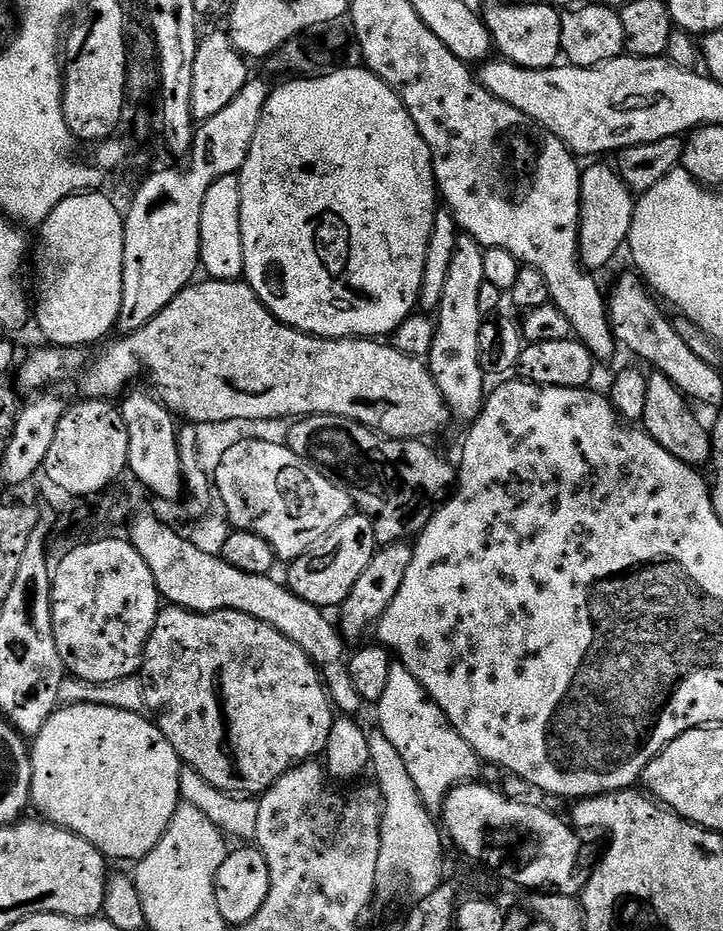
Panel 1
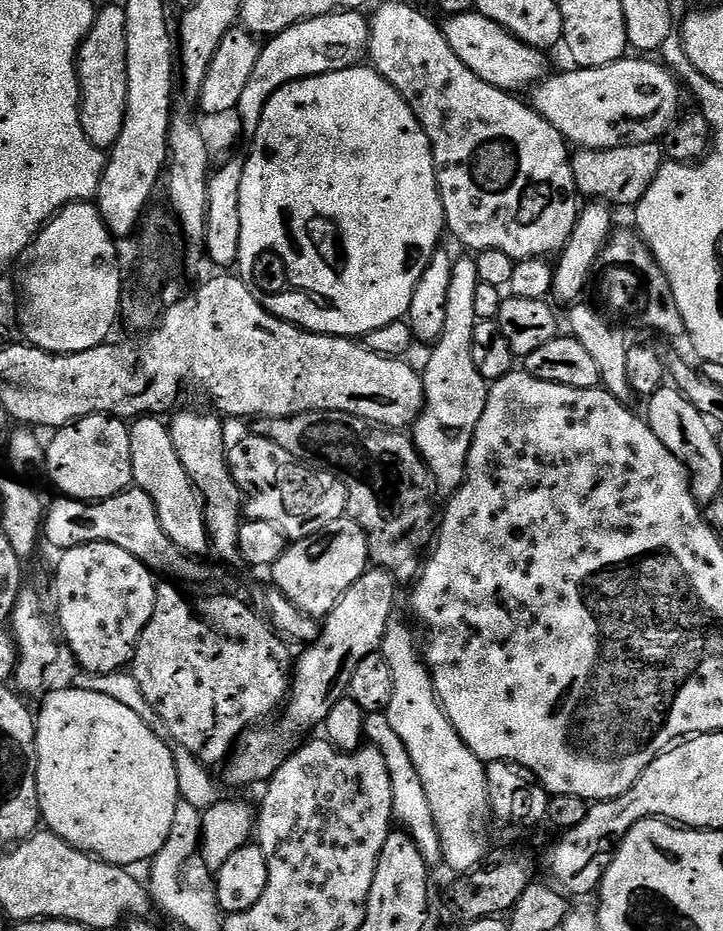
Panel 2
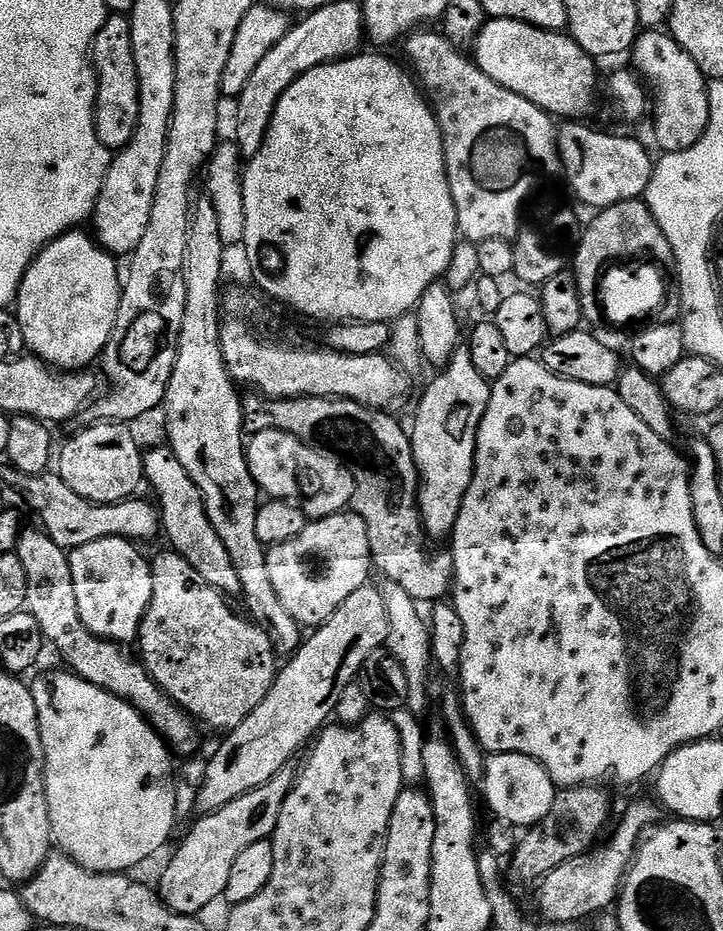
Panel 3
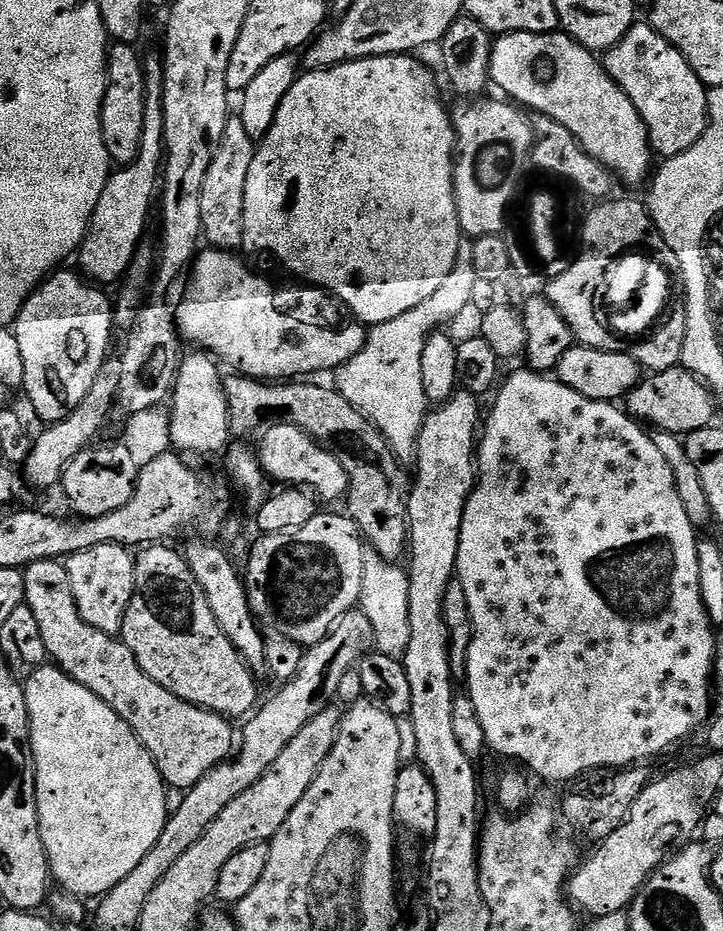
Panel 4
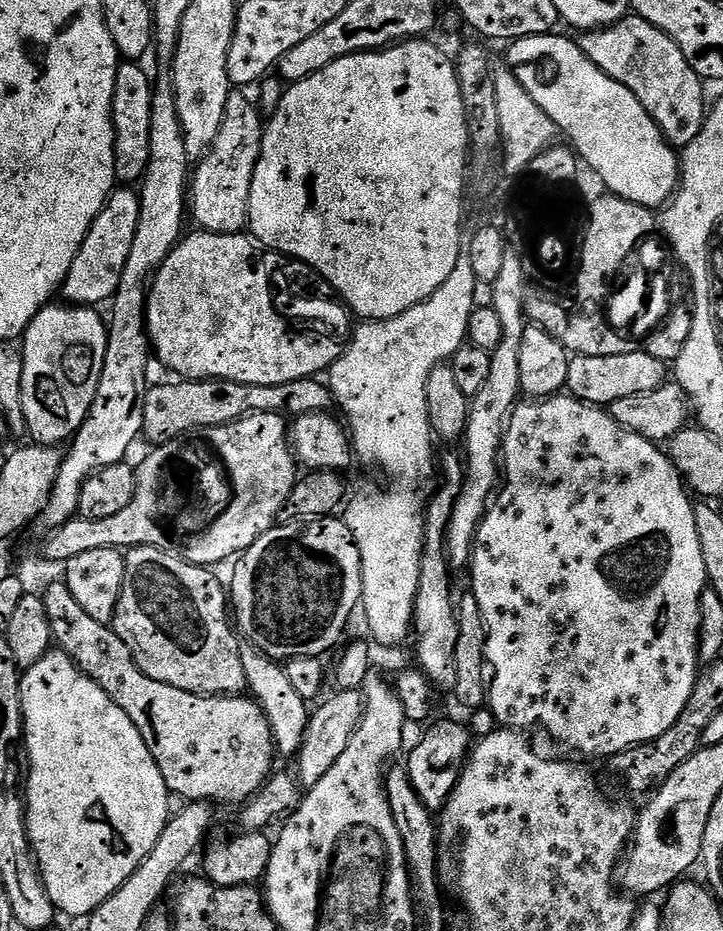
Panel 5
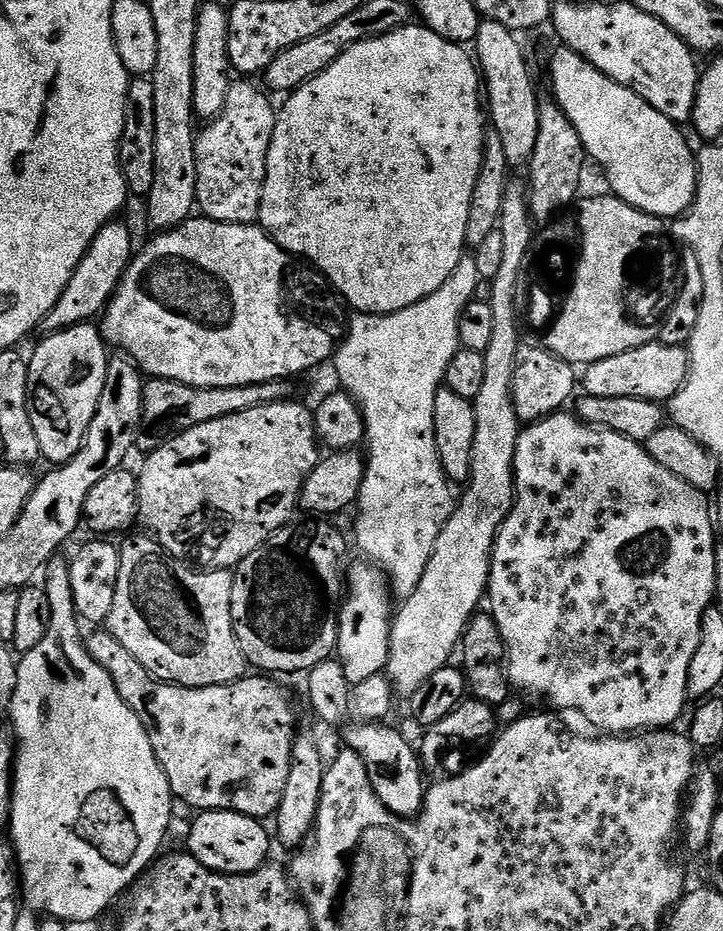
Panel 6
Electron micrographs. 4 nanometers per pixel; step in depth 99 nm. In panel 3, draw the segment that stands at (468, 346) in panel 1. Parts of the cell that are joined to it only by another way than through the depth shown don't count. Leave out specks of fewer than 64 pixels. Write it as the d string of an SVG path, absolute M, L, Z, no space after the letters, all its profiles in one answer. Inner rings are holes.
M467 347L457 348L452 359L428 384L420 405L416 408L416 421L410 427L412 461L416 463L418 477L418 513L423 531L440 540L451 537L472 481L472 466L476 457L476 435L490 402L492 389L474 370Z

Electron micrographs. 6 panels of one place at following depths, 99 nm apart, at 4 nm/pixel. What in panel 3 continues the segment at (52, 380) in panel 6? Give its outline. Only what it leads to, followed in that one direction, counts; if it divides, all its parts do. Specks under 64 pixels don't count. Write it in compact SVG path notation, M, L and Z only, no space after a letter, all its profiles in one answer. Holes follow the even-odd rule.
M84 230L51 240L32 259L16 292L14 315L19 339L35 359L56 370L84 370L101 359L120 305L122 280L115 263Z

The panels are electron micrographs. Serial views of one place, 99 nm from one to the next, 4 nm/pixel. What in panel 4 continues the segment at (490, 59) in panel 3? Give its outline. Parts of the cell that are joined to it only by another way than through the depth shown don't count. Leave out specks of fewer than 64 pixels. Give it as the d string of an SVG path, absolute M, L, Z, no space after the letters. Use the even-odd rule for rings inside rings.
M563 31L510 32L501 35L492 45L490 80L495 87L497 84L505 92L505 97L511 98L517 105L525 109L533 108L533 113L549 116L554 122L566 126L577 142L619 179L621 176L628 184L640 184L644 179L645 183L649 179L654 168L654 153L648 142L648 131L634 102L630 102L628 95L608 77L603 63Z

